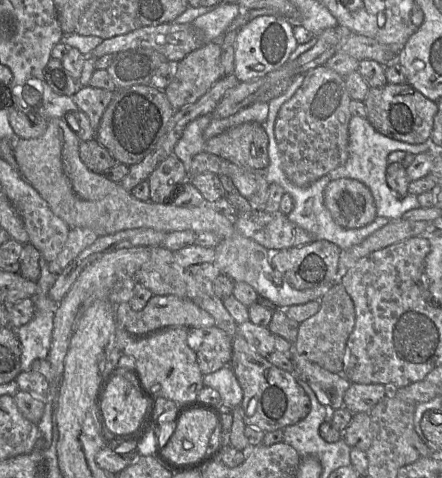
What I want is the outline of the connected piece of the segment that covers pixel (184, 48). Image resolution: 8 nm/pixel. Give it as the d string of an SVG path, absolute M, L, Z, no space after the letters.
M170 22L141 27L129 33L105 39L93 49L90 56L98 58L129 49L150 48L164 55L167 61L177 63L200 46L200 34L192 23Z

